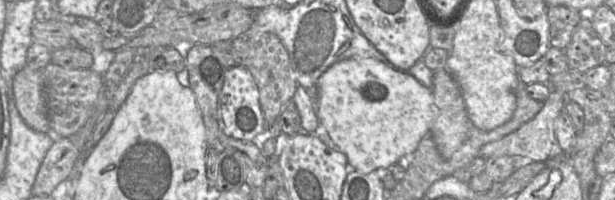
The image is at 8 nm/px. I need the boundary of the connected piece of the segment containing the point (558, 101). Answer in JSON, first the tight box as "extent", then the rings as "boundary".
{"extent":[479,90,570,161],"boundary":[[[551,90],[550,95],[543,102],[542,109],[533,119],[525,123],[513,133],[504,136],[500,140],[483,145],[479,150],[479,156],[484,159],[499,156],[522,156],[529,157],[533,161],[546,161],[550,157],[550,152],[554,148],[554,145],[557,145],[554,131],[556,118],[569,101],[570,100],[568,99],[566,93]]]}

